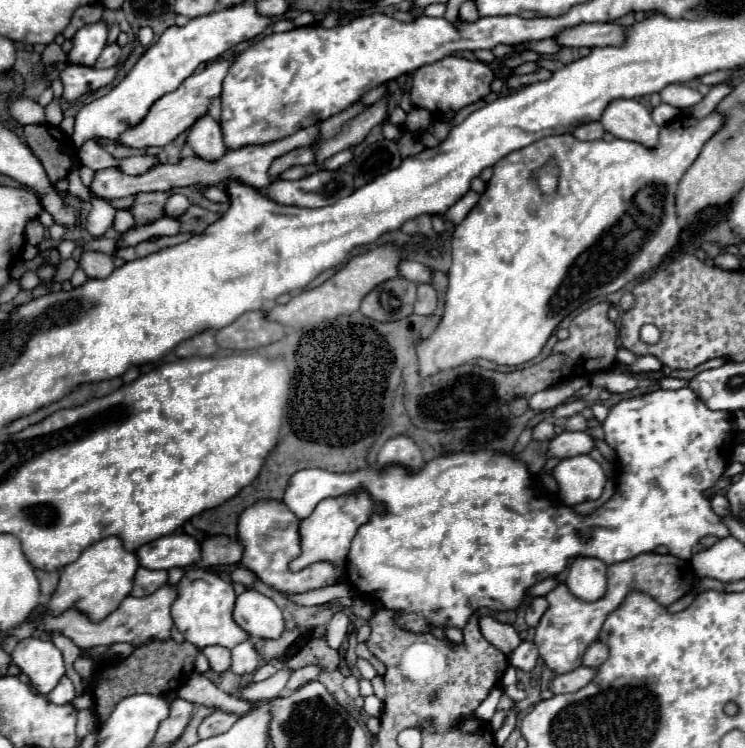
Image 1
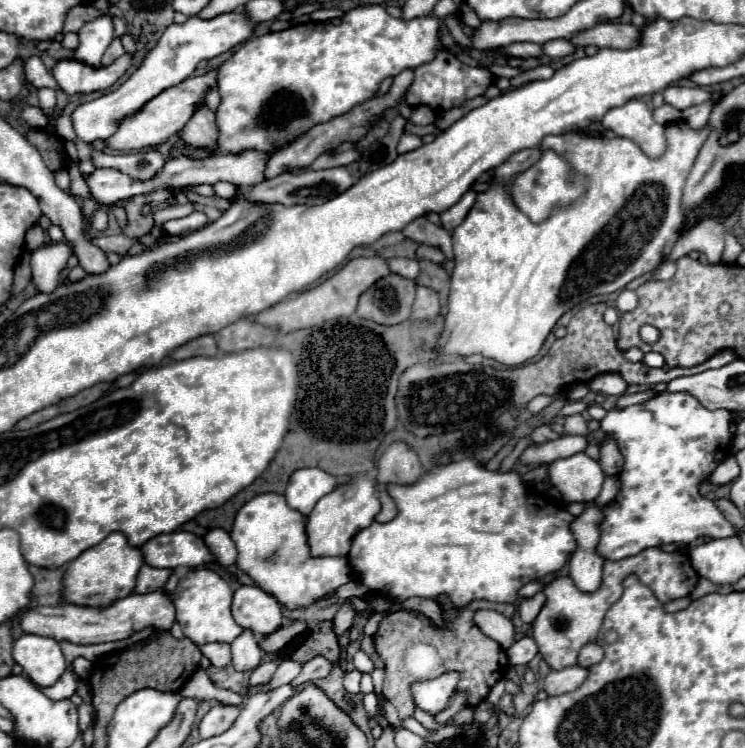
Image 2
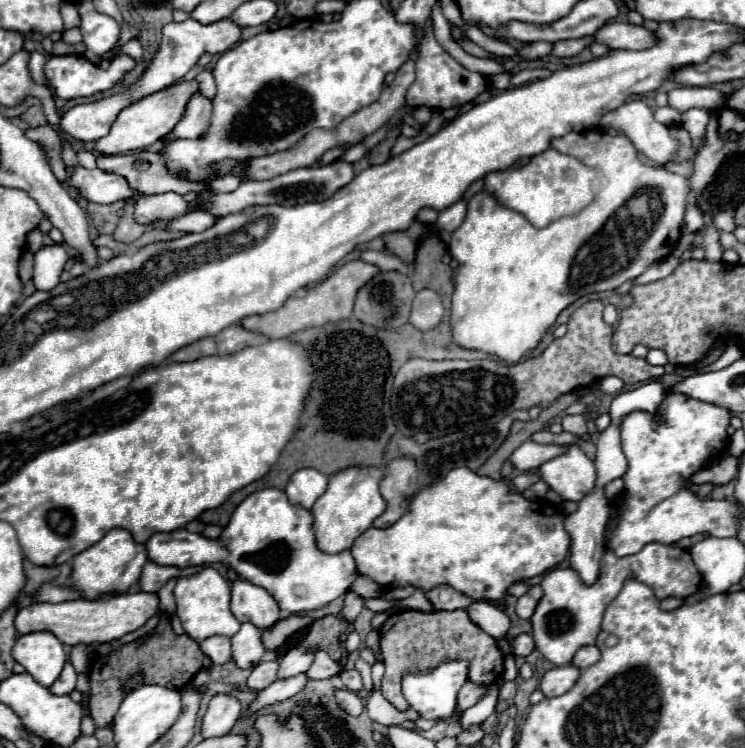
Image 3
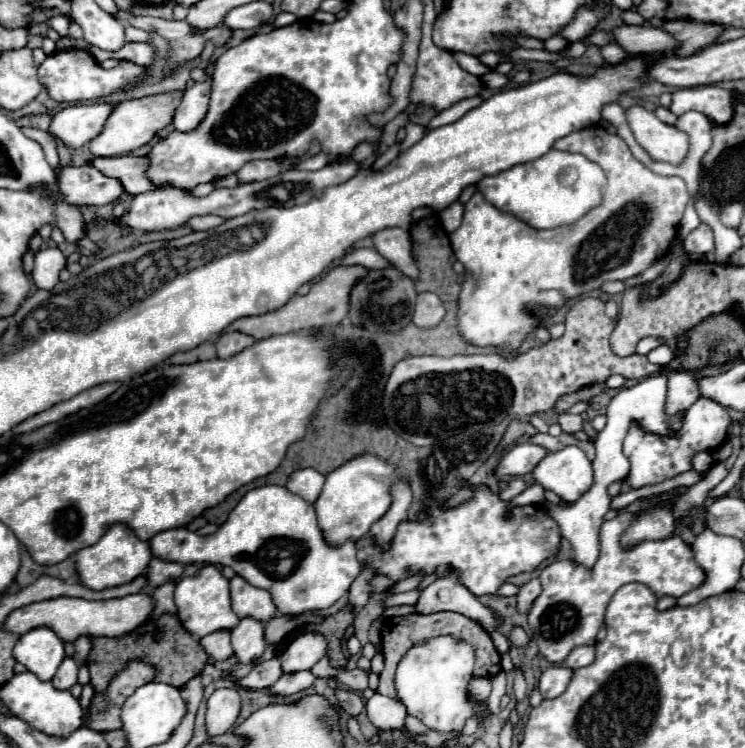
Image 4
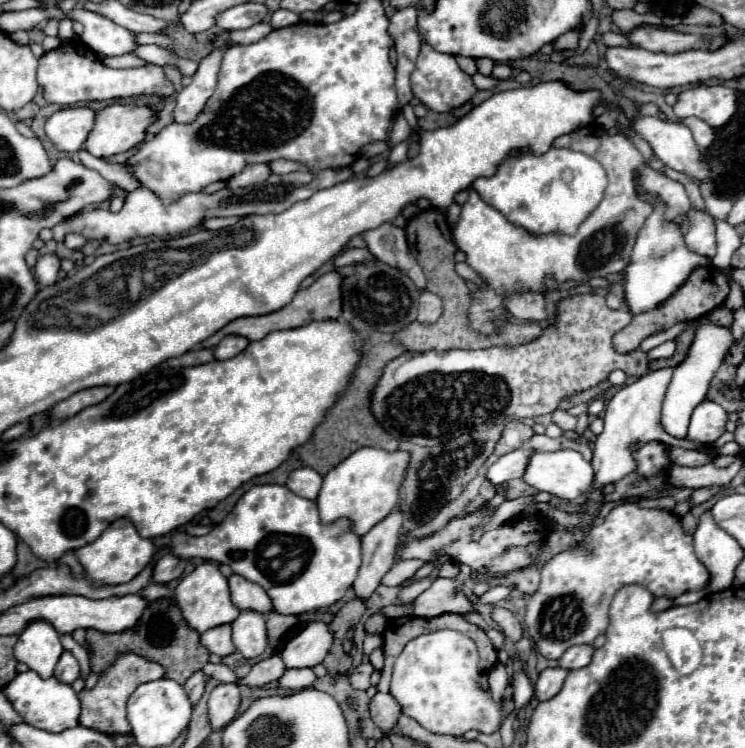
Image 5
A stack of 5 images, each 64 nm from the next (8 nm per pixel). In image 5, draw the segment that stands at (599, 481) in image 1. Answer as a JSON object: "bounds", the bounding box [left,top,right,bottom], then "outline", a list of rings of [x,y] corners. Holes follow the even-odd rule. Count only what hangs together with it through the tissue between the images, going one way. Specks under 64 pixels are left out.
{"bounds":[522,450,594,502],"outline":[[[558,450],[558,452],[550,452],[550,454],[536,452],[532,456],[532,460],[528,462],[528,468],[522,478],[530,486],[534,486],[538,492],[550,492],[550,494],[570,502],[590,490],[592,480],[594,480],[594,470],[592,470],[592,464],[586,462],[582,458],[582,454],[576,450]]]}

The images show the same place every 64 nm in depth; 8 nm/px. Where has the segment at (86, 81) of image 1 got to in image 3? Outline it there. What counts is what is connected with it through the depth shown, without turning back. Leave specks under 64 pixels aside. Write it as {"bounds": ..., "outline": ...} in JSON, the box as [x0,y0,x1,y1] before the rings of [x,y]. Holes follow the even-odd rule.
{"bounds":[46,54,134,98],"outline":[[[120,54],[116,56],[110,66],[104,70],[92,62],[88,62],[84,56],[52,56],[48,62],[46,62],[46,76],[50,80],[50,88],[54,90],[54,94],[58,98],[80,98],[80,96],[92,96],[96,92],[104,92],[104,90],[110,90],[116,82],[120,82],[124,78],[124,74],[128,70],[134,68],[134,60],[126,54]]]}

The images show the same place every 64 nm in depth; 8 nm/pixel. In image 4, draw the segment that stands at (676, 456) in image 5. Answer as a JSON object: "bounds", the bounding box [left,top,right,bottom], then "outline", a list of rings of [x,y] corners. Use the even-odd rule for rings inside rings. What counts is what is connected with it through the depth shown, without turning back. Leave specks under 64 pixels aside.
{"bounds":[692,452,714,472],"outline":[[[700,452],[700,454],[696,454],[696,456],[694,456],[692,464],[694,464],[694,468],[696,468],[696,470],[706,472],[706,470],[710,470],[710,466],[714,464],[714,458],[712,458],[712,454],[710,454],[710,452]]]}

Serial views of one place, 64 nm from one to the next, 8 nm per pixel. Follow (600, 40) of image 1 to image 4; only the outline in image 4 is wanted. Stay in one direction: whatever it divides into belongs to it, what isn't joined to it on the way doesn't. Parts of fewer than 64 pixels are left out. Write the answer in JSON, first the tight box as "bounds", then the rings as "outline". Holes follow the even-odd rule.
{"bounds":[610,24,674,54],"outline":[[[622,24],[610,30],[614,36],[614,44],[622,46],[630,54],[644,54],[644,52],[664,52],[674,48],[672,36],[668,36],[660,28],[652,26],[630,26]]]}

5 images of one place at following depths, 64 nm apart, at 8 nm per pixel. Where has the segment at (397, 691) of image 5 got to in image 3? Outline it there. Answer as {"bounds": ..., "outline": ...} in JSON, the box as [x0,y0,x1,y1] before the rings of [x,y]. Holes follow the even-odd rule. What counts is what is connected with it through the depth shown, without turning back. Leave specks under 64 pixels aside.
{"bounds":[402,662,468,720],"outline":[[[446,662],[426,674],[406,674],[402,680],[402,692],[410,708],[418,710],[422,718],[448,720],[456,714],[456,694],[466,682],[466,674],[468,674],[468,662]]]}

